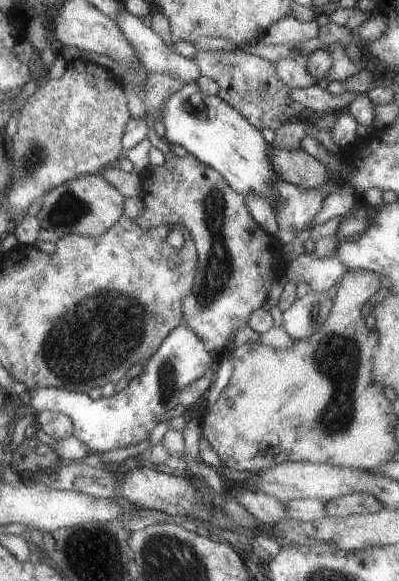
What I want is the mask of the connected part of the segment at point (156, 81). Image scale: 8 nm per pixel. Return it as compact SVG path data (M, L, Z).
M150 73L147 74L146 83L143 90L143 98L141 99L144 113L154 114L160 116L161 109L164 109L165 101L182 88L183 84L181 80L176 78L159 74Z

